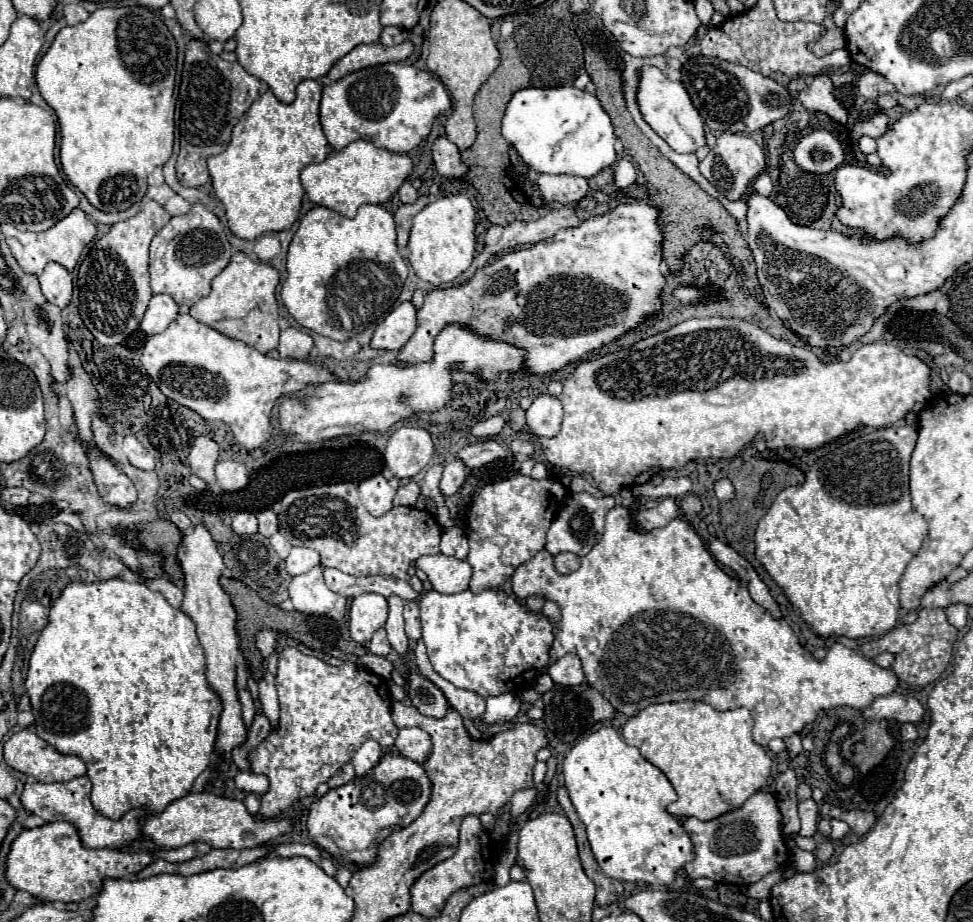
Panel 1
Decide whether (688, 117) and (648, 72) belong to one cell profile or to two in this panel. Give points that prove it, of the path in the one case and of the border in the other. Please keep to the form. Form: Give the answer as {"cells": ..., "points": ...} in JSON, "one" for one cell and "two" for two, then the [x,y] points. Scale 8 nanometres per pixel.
{"cells":"one","points":[[659,86]]}

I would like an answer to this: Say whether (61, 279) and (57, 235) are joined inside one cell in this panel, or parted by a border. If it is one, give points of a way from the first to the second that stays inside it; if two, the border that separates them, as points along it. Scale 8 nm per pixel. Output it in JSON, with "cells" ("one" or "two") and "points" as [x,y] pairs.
{"cells":"two","points":[[38,276],[43,272],[43,269],[47,266],[47,263],[50,262],[59,263],[59,265],[63,265],[65,269],[68,269],[71,272]]}

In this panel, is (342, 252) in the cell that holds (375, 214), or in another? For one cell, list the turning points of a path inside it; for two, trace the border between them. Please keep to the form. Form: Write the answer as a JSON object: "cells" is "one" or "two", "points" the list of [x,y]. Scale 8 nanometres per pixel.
{"cells":"one","points":[[369,240],[346,245]]}

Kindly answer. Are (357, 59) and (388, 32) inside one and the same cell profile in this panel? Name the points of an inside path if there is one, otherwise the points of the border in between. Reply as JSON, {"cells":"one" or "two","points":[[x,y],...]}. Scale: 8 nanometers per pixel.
{"cells":"two","points":[[378,42],[386,46],[393,46],[400,45],[401,43],[403,43],[403,41],[408,40]]}

